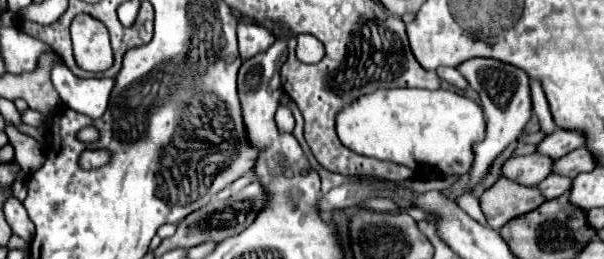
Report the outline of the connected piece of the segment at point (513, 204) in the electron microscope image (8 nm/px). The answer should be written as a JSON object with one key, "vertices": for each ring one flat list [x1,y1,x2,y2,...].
{"vertices":[[504,176,480,198,480,206,488,220,488,226,492,226,494,230,500,230,516,216,536,210,536,206,540,206,542,202,546,200,544,196,540,196,538,186,516,184,514,180,506,180]]}

